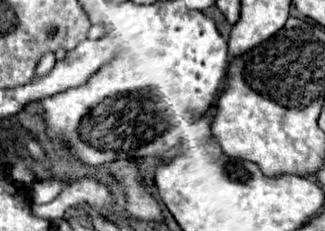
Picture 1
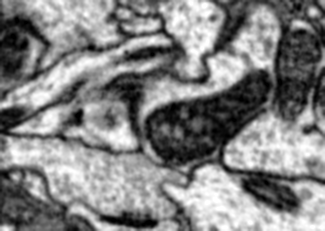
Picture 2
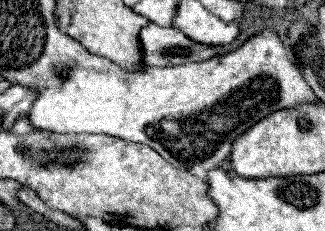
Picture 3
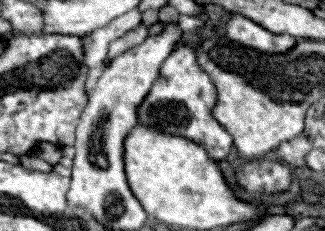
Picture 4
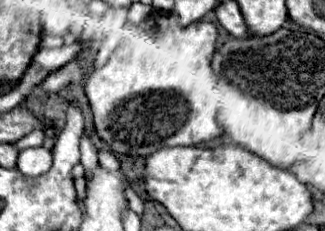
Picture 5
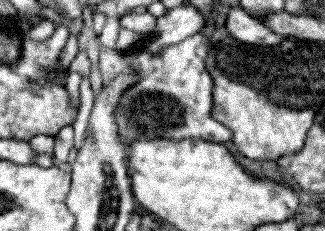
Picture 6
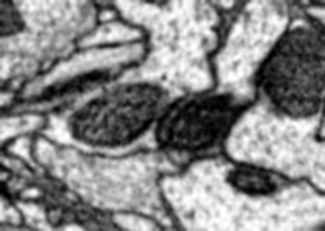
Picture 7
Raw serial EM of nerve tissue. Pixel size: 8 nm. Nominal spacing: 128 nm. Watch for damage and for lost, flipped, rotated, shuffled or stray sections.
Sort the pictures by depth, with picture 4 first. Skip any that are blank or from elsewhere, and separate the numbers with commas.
4, 6, 5, 1, 7, 2, 3

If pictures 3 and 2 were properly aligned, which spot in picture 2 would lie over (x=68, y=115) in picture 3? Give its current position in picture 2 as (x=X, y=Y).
(x=64, y=115)

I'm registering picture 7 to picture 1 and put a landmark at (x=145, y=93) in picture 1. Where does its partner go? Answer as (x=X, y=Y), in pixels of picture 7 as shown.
(x=141, y=88)

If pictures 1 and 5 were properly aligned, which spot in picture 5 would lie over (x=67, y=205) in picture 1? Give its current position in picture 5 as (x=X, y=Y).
(x=71, y=201)

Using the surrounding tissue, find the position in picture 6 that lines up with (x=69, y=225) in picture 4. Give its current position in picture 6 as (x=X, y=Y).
(x=68, y=226)

